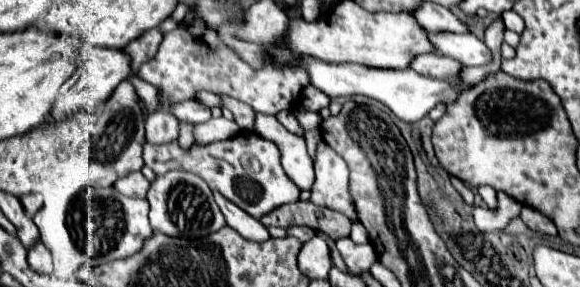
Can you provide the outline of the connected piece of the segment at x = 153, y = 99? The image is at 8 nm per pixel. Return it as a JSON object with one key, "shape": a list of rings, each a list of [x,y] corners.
{"shape":[[[131,75],[131,77],[129,77],[129,81],[133,83],[137,95],[139,95],[141,101],[143,101],[143,105],[145,105],[145,109],[147,109],[147,113],[155,113],[155,111],[159,111],[159,103],[157,103],[157,89],[147,83],[147,81],[143,81],[143,79],[139,79],[139,77],[135,77],[135,75]]]}

